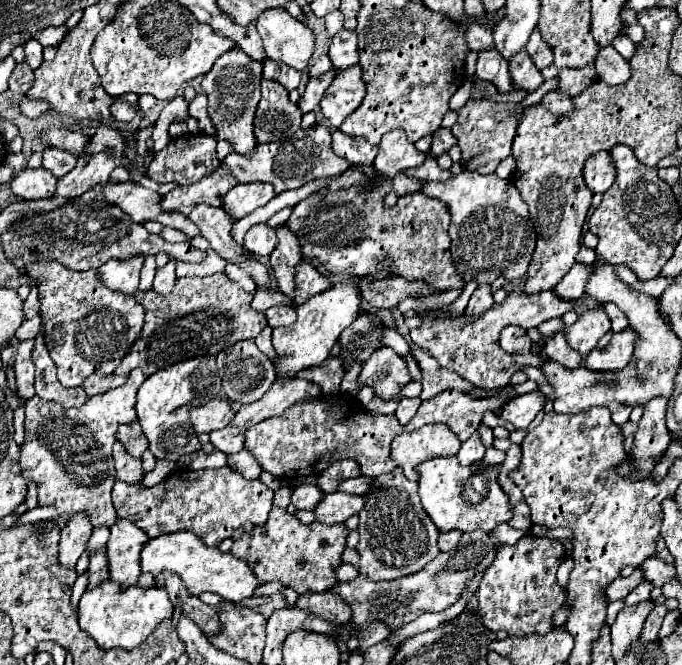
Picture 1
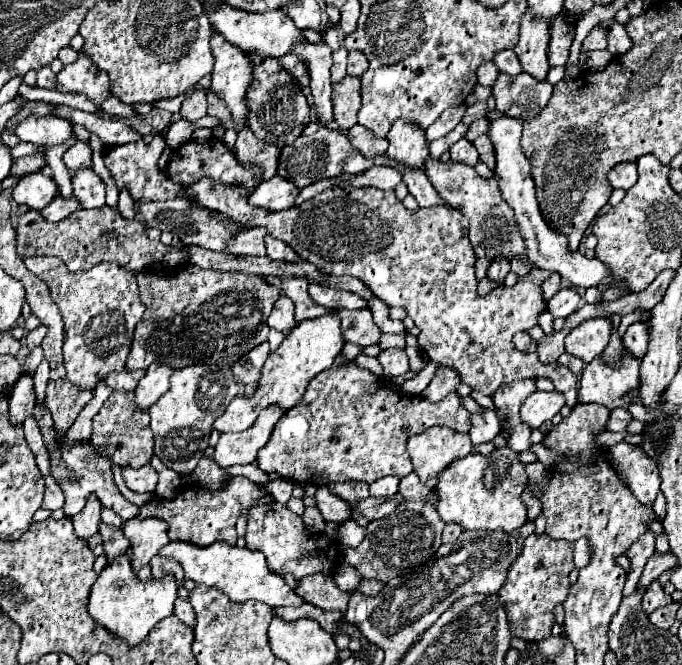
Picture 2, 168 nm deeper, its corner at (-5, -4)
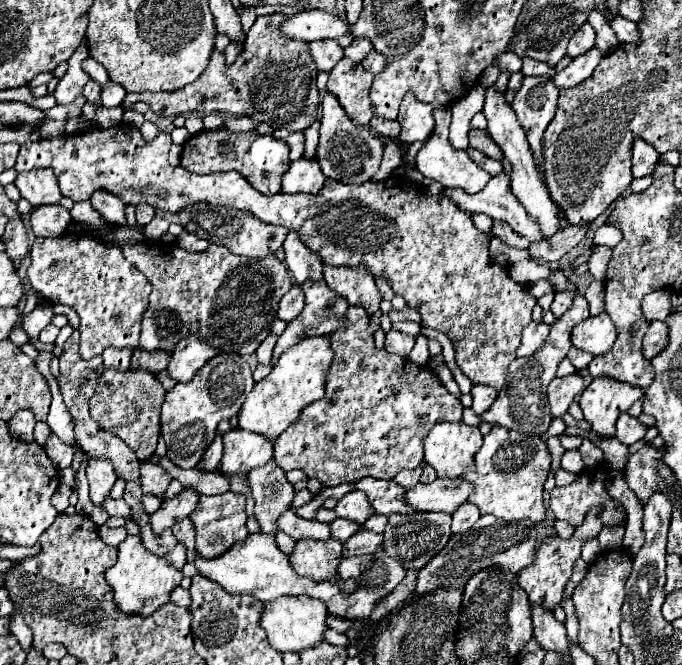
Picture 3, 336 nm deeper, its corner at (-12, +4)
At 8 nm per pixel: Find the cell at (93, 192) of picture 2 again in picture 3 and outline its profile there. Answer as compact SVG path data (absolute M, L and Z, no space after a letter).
M94 192L90 196L92 208L98 210L110 224L124 224L124 200L118 196L112 196L112 192Z

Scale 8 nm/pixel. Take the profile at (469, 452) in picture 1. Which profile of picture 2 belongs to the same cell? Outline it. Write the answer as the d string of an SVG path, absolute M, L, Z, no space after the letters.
M485 408L479 412L471 414L471 442L481 444L481 442L491 442L499 434L499 420L493 410Z

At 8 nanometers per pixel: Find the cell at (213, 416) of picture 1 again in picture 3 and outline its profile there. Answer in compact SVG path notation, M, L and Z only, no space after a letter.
M310 336L296 342L292 348L280 354L278 362L272 366L272 372L264 380L254 384L252 392L246 396L246 402L238 412L238 426L276 440L298 418L304 406L324 396L330 362L332 348L328 348L328 336Z

